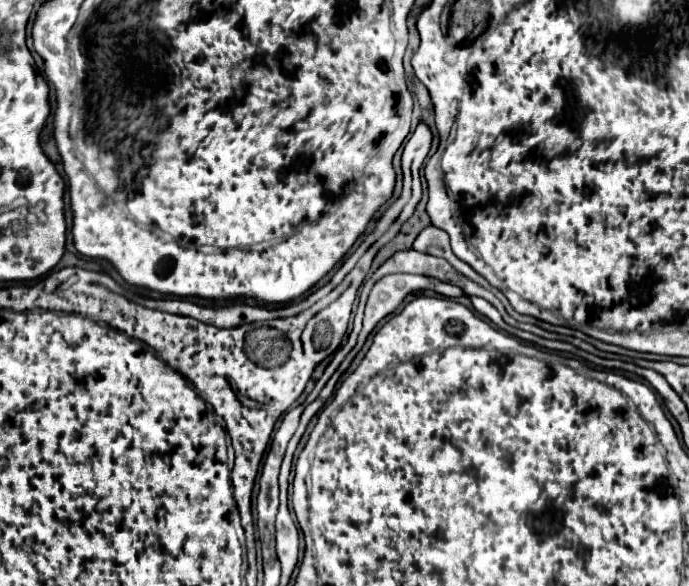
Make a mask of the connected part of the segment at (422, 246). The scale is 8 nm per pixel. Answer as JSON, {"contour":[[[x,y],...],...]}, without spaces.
{"contour":[[[427,226],[427,228],[423,228],[421,234],[417,236],[413,248],[419,250],[419,252],[427,252],[427,254],[445,258],[445,260],[447,260],[455,270],[459,270],[463,276],[467,276],[469,280],[473,280],[473,282],[477,282],[477,284],[481,284],[481,286],[485,286],[485,288],[489,290],[491,284],[489,284],[483,276],[479,276],[471,266],[467,266],[465,262],[461,262],[461,260],[451,252],[449,234],[447,234],[447,232],[439,230],[439,228],[435,228],[435,226]]]}

